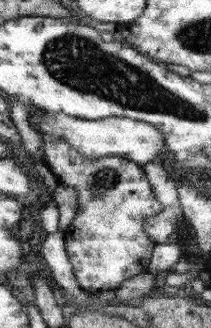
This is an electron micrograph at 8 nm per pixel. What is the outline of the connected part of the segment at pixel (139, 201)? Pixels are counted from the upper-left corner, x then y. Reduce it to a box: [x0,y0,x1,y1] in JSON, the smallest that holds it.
[42,133,164,292]

